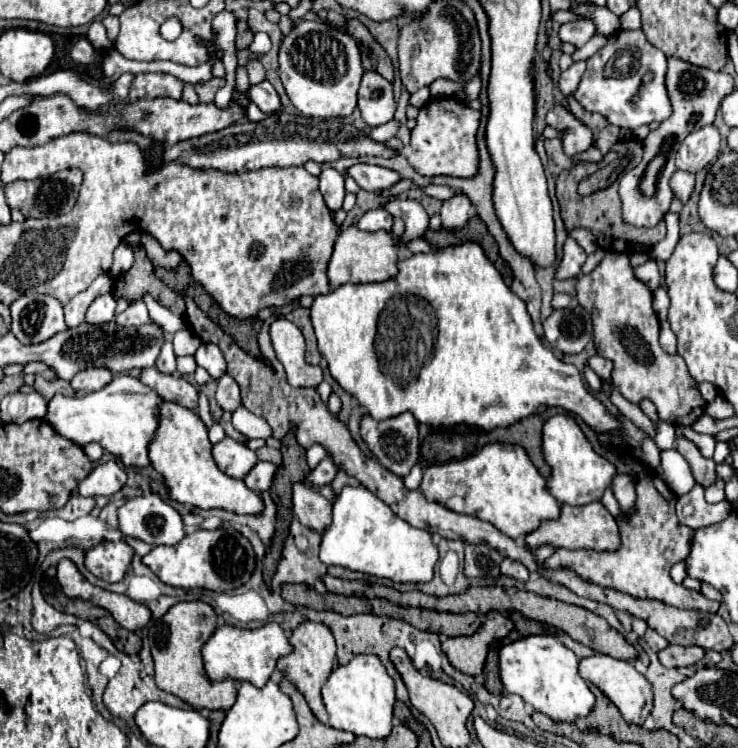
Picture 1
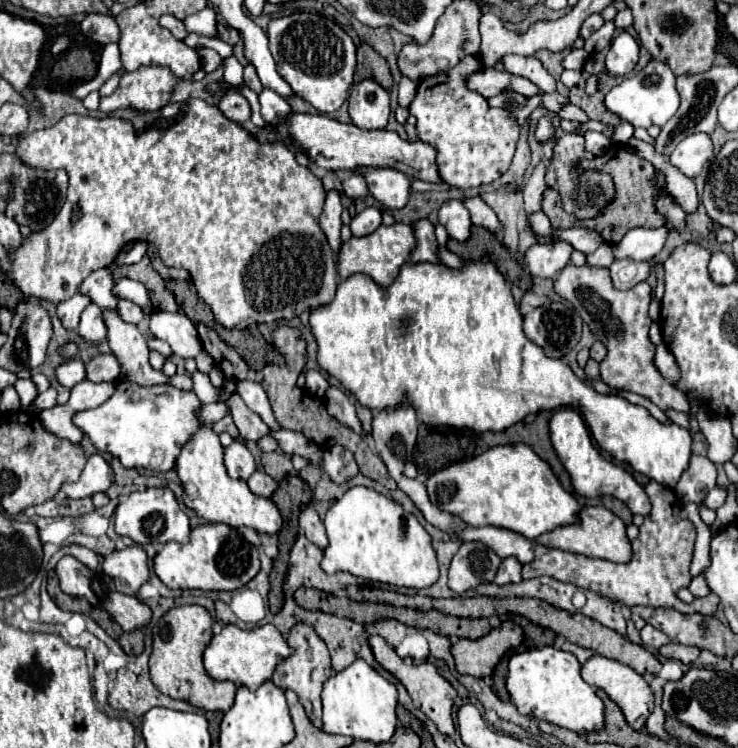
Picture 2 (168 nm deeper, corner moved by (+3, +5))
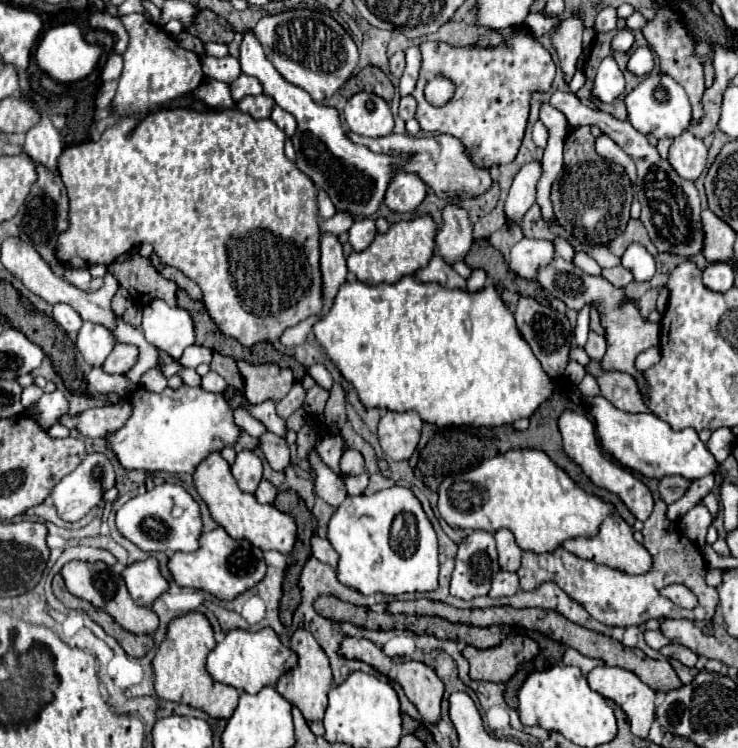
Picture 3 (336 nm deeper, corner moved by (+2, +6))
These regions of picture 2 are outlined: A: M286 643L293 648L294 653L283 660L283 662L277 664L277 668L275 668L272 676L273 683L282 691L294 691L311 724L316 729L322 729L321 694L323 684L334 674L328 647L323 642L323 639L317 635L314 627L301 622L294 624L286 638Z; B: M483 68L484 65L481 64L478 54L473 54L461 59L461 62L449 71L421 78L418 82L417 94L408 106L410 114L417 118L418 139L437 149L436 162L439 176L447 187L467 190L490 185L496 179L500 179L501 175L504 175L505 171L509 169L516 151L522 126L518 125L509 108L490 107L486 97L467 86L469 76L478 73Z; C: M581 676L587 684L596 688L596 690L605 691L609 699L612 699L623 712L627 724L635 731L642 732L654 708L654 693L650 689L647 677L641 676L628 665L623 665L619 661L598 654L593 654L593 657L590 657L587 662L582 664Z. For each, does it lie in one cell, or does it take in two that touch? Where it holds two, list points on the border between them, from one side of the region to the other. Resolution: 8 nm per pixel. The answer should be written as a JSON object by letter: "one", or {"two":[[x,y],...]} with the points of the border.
{"A":"one","B":"one","C":"one"}

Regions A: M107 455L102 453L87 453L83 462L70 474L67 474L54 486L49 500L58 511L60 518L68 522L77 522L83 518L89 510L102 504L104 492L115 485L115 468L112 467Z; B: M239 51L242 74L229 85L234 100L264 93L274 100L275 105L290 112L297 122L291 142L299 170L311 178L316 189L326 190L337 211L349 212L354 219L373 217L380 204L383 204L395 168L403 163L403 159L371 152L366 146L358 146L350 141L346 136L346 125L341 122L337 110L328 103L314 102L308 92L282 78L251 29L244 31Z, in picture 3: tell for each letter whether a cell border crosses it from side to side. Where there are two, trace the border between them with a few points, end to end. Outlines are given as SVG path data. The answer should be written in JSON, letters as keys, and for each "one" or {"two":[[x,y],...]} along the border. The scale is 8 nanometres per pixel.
{"A":"one","B":{"two":[[242,73],[253,75],[259,82],[263,92]]}}

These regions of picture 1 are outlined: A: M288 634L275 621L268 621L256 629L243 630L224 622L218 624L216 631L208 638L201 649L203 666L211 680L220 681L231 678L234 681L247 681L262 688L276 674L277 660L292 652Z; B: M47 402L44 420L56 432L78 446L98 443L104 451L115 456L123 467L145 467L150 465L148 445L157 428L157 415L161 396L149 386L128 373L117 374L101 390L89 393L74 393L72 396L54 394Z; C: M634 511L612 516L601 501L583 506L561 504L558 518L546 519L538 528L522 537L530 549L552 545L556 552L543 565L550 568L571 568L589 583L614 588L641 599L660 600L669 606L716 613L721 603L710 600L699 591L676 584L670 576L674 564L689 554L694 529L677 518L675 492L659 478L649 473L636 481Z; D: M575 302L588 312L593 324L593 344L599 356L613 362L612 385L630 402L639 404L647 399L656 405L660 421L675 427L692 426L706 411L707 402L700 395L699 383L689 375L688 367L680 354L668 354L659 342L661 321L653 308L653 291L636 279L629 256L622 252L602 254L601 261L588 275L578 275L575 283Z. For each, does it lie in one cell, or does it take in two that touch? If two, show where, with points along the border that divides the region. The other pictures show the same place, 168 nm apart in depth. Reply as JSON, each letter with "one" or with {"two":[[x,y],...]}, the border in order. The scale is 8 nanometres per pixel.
{"A":"one","B":"one","C":{"two":[[615,518],[619,543],[614,549],[571,549],[568,547],[558,547],[556,549]]},"D":"one"}

